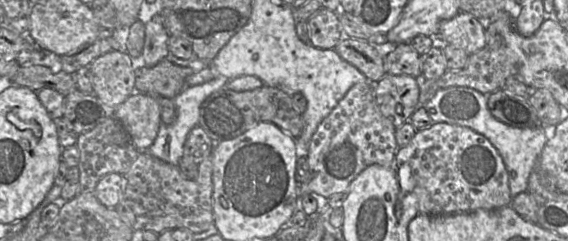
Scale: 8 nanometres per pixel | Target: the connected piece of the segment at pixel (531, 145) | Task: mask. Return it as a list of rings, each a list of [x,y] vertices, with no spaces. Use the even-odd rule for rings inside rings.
[[[448,87],[438,90],[423,106],[433,123],[448,123],[468,127],[485,136],[501,155],[509,177],[511,198],[527,191],[528,180],[538,163],[549,138],[550,130],[544,126],[535,129],[514,128],[497,120],[490,112],[487,95],[468,87]]]

